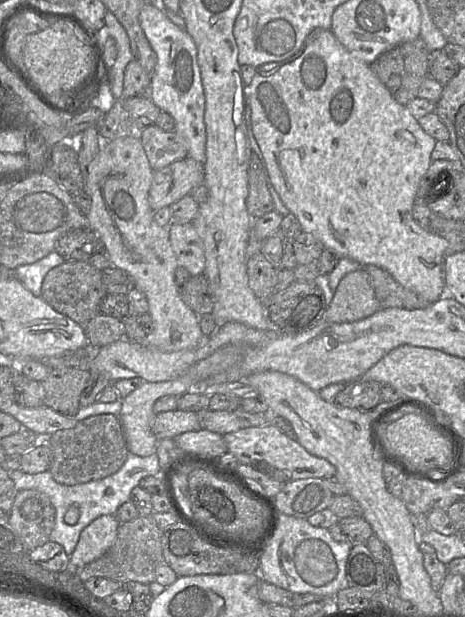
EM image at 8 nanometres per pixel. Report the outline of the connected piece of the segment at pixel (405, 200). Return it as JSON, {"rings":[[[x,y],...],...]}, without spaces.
{"rings":[[[317,28],[308,35],[303,47],[294,56],[256,68],[252,82],[245,86],[245,96],[250,107],[253,134],[264,157],[272,184],[289,212],[298,219],[302,231],[315,236],[324,248],[333,250],[340,258],[351,259],[362,267],[376,265],[386,270],[402,286],[415,292],[429,304],[439,300],[445,289],[444,259],[449,254],[449,245],[444,238],[423,229],[412,213],[417,195],[426,198],[428,188],[425,176],[432,162],[431,154],[436,140],[421,128],[407,107],[392,97],[370,65],[351,54],[335,38],[331,29]]]}

